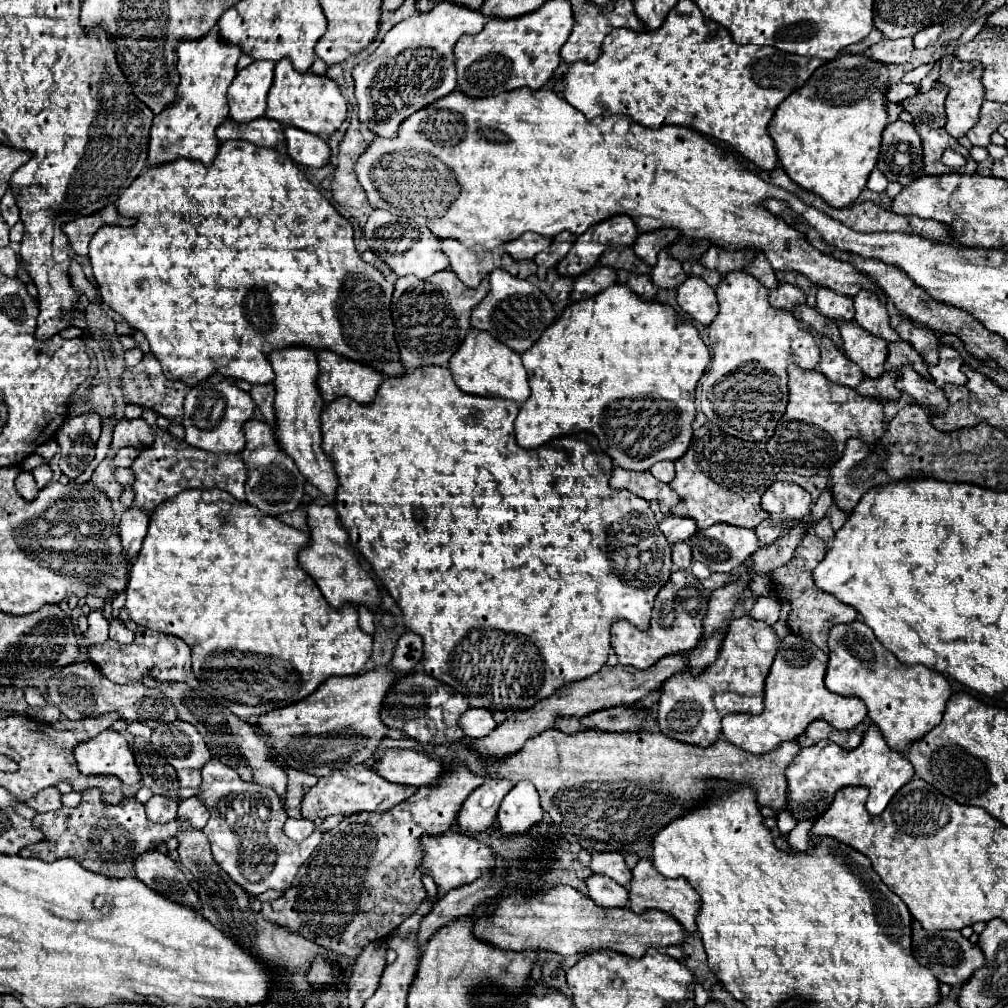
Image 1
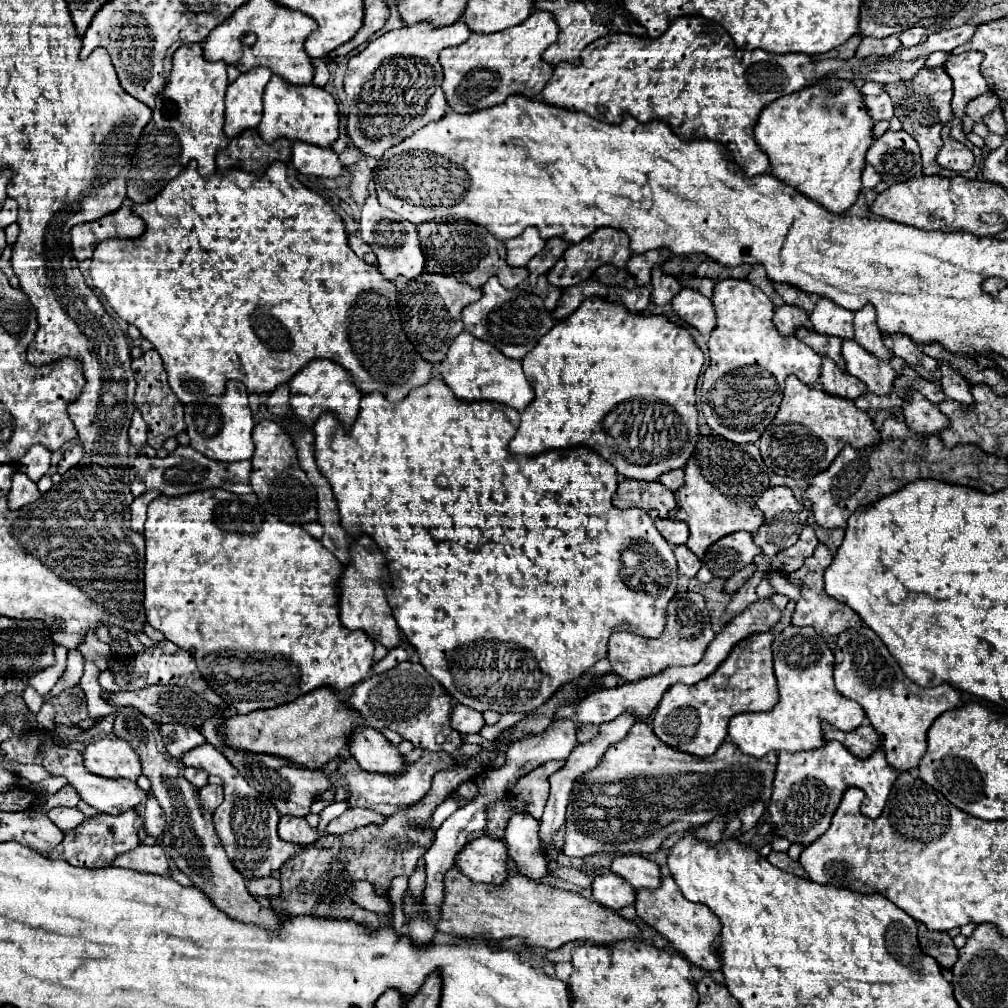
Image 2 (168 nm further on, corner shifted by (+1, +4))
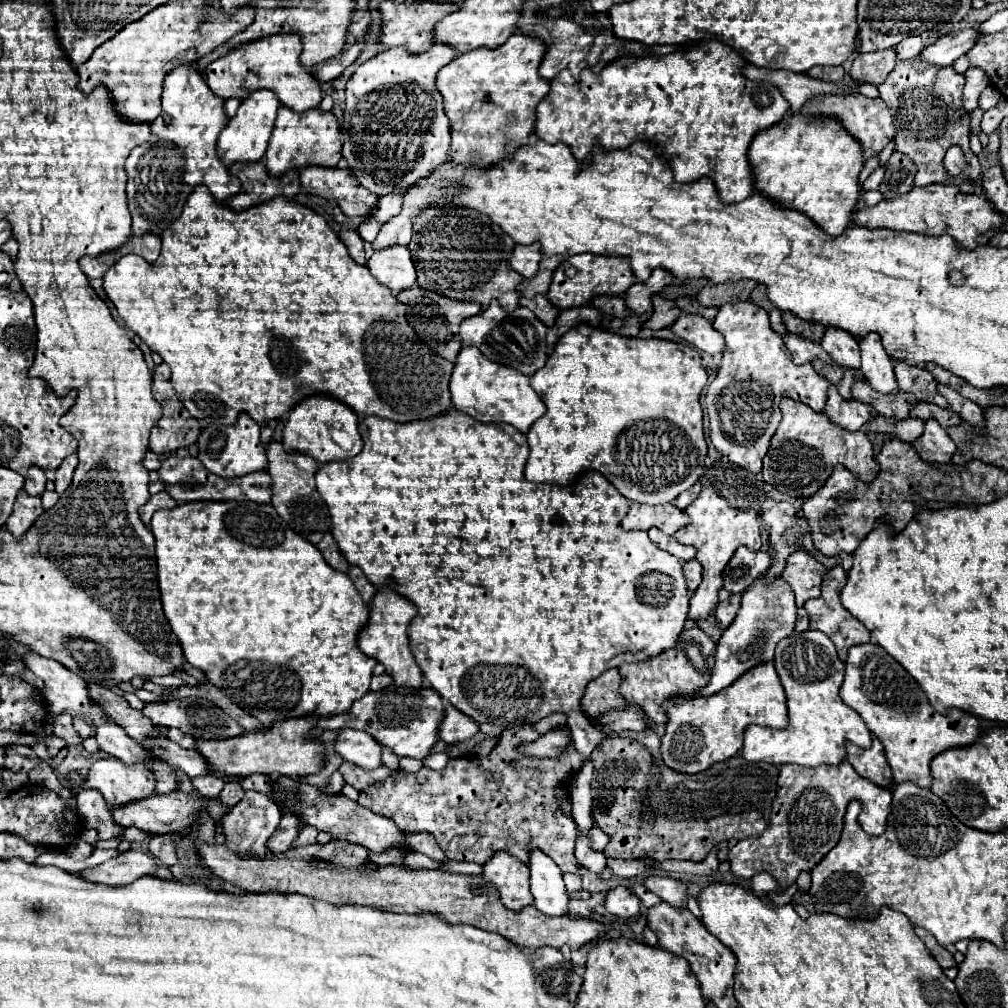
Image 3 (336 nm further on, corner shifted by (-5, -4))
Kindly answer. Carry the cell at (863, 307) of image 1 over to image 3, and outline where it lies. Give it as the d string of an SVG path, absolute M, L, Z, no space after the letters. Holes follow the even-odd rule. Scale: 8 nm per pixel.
M868 333L860 337L860 351L862 351L862 375L878 389L880 393L896 393L898 381L894 375L892 357L884 351L878 333Z

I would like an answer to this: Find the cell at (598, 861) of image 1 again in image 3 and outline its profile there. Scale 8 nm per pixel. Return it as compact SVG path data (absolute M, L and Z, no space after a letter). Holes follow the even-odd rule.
M660 875L646 877L644 887L674 907L686 907L686 885L672 877L660 877Z

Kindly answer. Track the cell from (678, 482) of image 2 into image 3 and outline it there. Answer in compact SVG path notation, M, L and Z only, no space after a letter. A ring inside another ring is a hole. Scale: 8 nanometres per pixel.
M696 483L696 485L692 485L688 491L684 491L684 493L678 495L676 501L674 501L674 505L676 505L678 509L686 509L686 507L698 497L698 493L700 493L700 485Z

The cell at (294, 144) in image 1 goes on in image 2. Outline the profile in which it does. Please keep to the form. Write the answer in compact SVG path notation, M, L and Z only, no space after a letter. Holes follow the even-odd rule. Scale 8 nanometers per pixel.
M300 141L292 145L292 165L304 175L332 177L332 179L340 177L344 171L344 165L330 147L320 149Z

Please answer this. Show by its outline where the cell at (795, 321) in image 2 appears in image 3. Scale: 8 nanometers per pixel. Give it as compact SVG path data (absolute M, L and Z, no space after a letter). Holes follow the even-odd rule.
M790 331L784 333L782 339L784 339L784 345L788 347L788 351L792 353L792 359L794 359L796 365L808 363L808 361L812 361L814 357L820 357L822 361L830 363L830 357L828 357L828 353L822 349L820 343L814 343L814 341L810 341L810 339L806 339L806 337L798 335L798 333L790 333Z

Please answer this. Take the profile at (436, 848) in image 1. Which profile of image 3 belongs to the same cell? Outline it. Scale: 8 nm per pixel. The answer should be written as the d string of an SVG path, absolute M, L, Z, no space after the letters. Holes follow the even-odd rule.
M496 851L482 869L482 877L500 891L500 899L508 909L518 911L532 903L528 869L520 859L508 855L506 851Z

